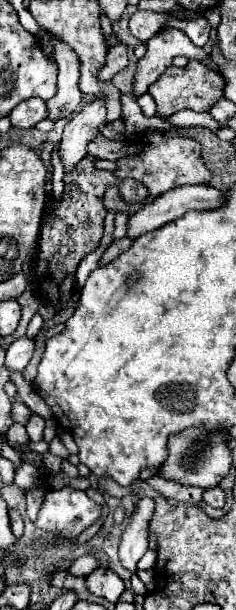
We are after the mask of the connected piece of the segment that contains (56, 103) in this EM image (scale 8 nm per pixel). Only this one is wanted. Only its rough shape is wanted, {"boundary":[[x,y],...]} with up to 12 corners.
{"boundary":[[50,35],[58,93],[48,117],[62,119],[80,99],[80,59]]}

